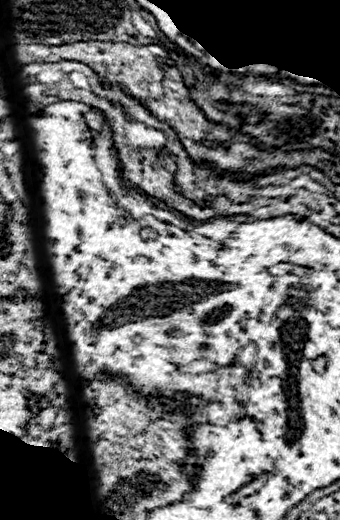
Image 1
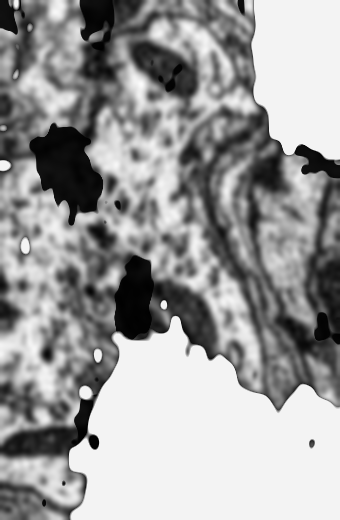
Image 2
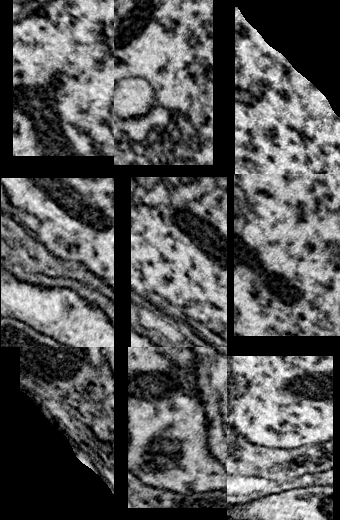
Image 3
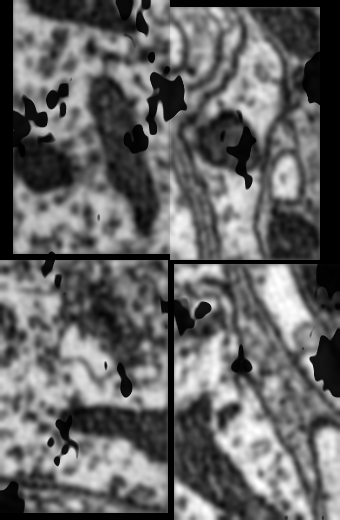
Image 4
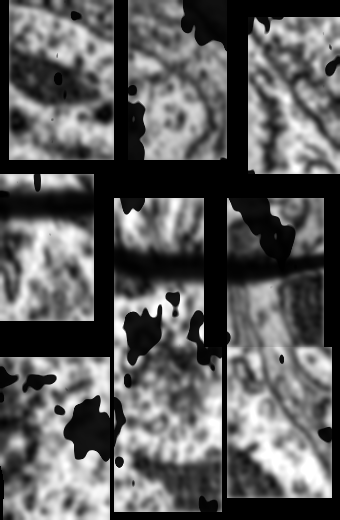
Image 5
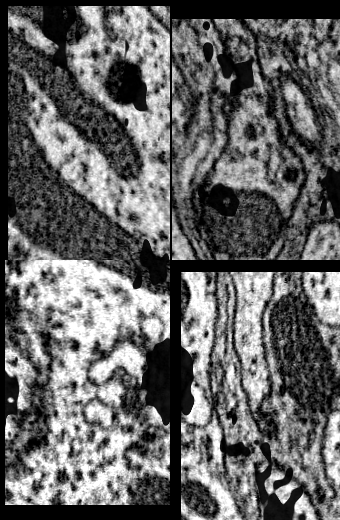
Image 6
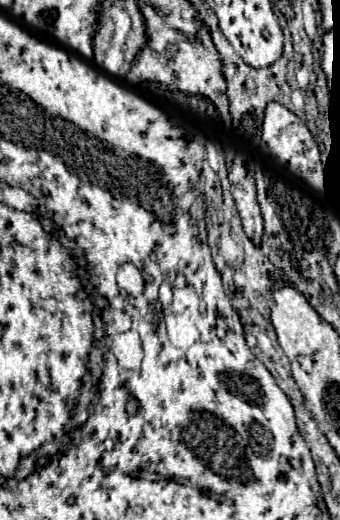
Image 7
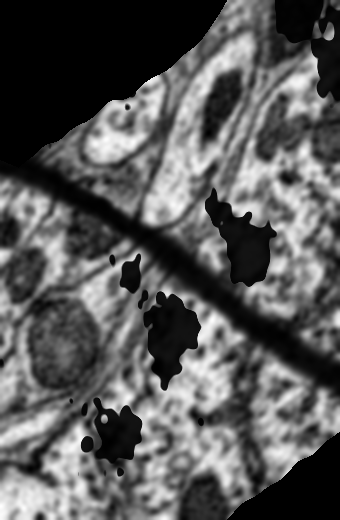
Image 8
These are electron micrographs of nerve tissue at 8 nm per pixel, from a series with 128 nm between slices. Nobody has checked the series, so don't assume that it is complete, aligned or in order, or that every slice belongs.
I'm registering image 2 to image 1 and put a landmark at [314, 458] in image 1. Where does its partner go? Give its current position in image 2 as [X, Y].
[59, 465]

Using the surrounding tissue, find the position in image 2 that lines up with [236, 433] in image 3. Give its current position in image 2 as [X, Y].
[229, 90]

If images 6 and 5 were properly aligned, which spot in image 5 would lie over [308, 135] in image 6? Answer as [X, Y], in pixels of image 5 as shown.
[327, 134]

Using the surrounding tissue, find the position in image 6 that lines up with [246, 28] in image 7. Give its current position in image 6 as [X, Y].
[297, 127]

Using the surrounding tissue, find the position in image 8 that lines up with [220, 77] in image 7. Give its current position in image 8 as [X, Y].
[0, 326]

